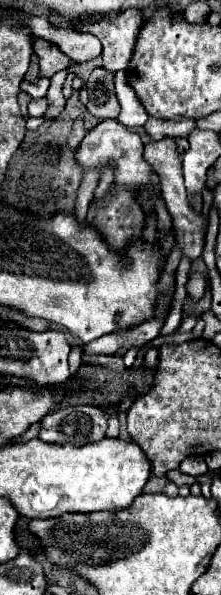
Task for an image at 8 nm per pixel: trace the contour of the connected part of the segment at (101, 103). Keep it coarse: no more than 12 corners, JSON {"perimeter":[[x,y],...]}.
{"perimeter":[[100,66],[86,80],[86,110],[100,120],[120,114],[114,72]]}

